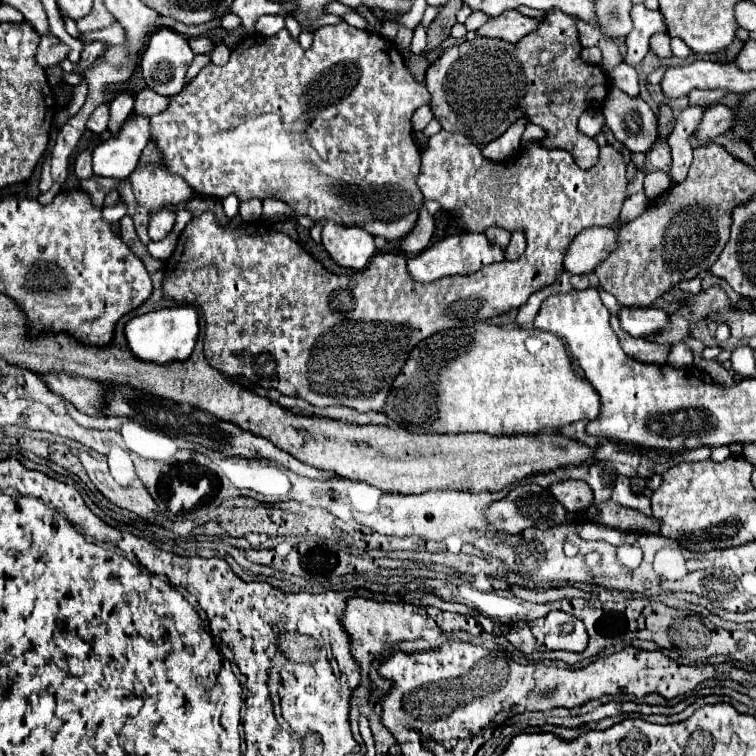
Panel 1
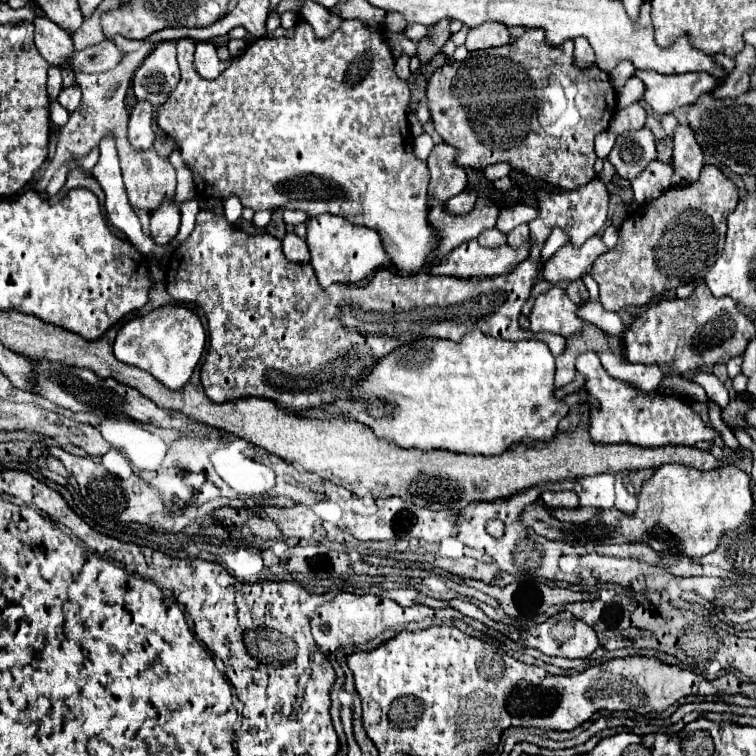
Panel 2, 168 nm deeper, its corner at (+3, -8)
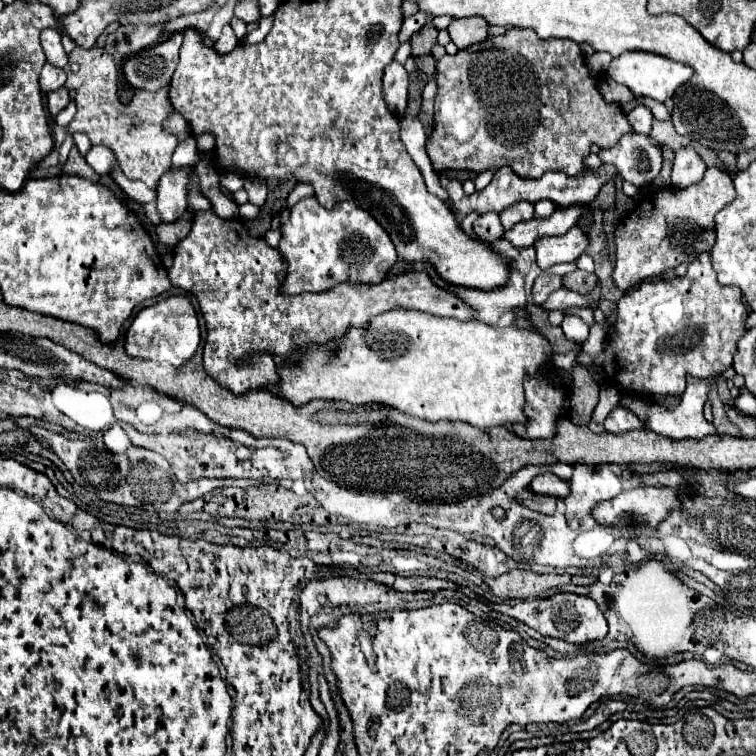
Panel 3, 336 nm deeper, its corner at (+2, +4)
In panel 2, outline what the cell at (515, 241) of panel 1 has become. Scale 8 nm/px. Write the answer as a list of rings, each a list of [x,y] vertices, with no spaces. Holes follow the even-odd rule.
[[[520,224],[520,226],[516,226],[514,230],[510,230],[508,232],[508,244],[512,246],[512,248],[518,248],[522,242],[526,242],[530,238],[530,234],[528,234],[528,224]]]

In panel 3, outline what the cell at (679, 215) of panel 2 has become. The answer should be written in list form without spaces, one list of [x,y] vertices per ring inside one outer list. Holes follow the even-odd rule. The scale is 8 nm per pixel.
[[[711,166],[701,182],[689,188],[669,186],[659,190],[653,198],[643,200],[615,230],[613,284],[627,292],[665,270],[673,270],[679,264],[691,264],[701,252],[711,252],[713,240],[717,238],[715,214],[725,208],[725,204],[731,204],[733,196],[735,188],[731,176],[725,170]]]

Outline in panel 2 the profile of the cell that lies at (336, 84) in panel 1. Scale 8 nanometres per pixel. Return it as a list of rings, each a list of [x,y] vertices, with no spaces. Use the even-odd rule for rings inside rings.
[[[298,20],[296,30],[290,38],[276,38],[276,40],[258,38],[252,46],[248,46],[248,50],[242,56],[234,58],[232,66],[226,68],[216,80],[206,80],[196,72],[194,46],[196,43],[188,38],[176,42],[177,61],[182,78],[180,78],[178,86],[170,92],[164,106],[158,108],[156,124],[178,142],[182,160],[184,160],[184,164],[188,164],[188,168],[194,174],[198,194],[206,192],[206,196],[214,196],[214,198],[228,198],[228,196],[236,194],[244,206],[248,206],[256,212],[288,208],[288,210],[308,212],[310,218],[320,216],[324,212],[342,216],[354,224],[362,224],[362,226],[376,230],[380,234],[382,244],[384,244],[386,252],[390,254],[392,262],[398,266],[398,270],[406,272],[406,274],[408,274],[408,270],[412,270],[416,274],[420,270],[420,266],[424,266],[430,260],[432,252],[440,244],[440,236],[436,236],[436,228],[432,228],[432,224],[428,222],[430,206],[426,200],[426,192],[428,192],[430,178],[428,178],[426,162],[418,160],[412,152],[412,134],[408,130],[408,120],[406,120],[406,106],[410,104],[410,90],[408,90],[408,84],[398,80],[398,76],[394,74],[394,56],[392,56],[388,44],[384,42],[384,28],[368,26],[360,20],[344,20],[342,26],[332,36],[316,38],[310,24],[306,20]]]

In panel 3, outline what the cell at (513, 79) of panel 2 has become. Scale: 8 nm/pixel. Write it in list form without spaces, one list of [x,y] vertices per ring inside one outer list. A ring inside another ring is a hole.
[[[509,28],[503,36],[491,36],[485,42],[459,50],[455,56],[447,54],[437,60],[435,130],[433,138],[427,140],[427,154],[437,172],[483,172],[511,166],[523,178],[541,178],[545,172],[583,174],[591,144],[609,148],[623,134],[631,132],[621,106],[603,98],[599,78],[599,74],[589,70],[583,54],[579,58],[577,42],[561,38],[541,40],[531,28]]]

